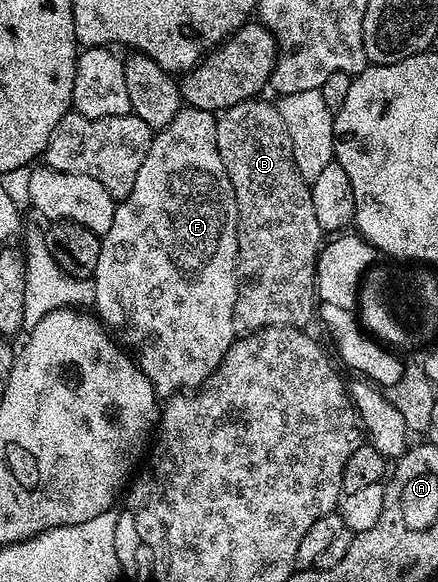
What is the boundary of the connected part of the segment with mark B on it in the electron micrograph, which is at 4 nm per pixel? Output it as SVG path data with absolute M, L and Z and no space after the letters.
M264 97L242 101L230 109L219 112L216 120L216 136L218 137L218 149L223 154L226 173L230 177L230 185L234 189L238 205L238 257L236 258L236 304L234 305L236 330L240 333L251 333L267 327L307 328L309 326L307 323L311 321L312 317L314 319L314 312L318 307L316 261L322 246L322 232L318 225L318 217L314 214L311 186L300 176L294 165L294 153L290 145L290 137L286 133L286 125L280 116L280 108L275 102L267 103Z

